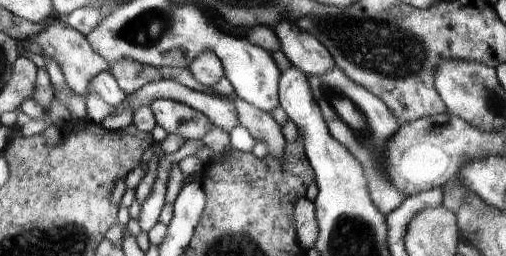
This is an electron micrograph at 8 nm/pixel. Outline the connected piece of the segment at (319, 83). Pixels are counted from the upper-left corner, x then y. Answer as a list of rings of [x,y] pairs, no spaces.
[[[334,65],[329,72],[319,76],[307,76],[311,92],[317,101],[317,107],[329,128],[329,132],[361,163],[369,185],[371,198],[377,208],[386,214],[393,212],[405,201],[402,194],[393,186],[381,170],[382,152],[390,136],[400,126],[392,110],[374,93],[357,84]]]

